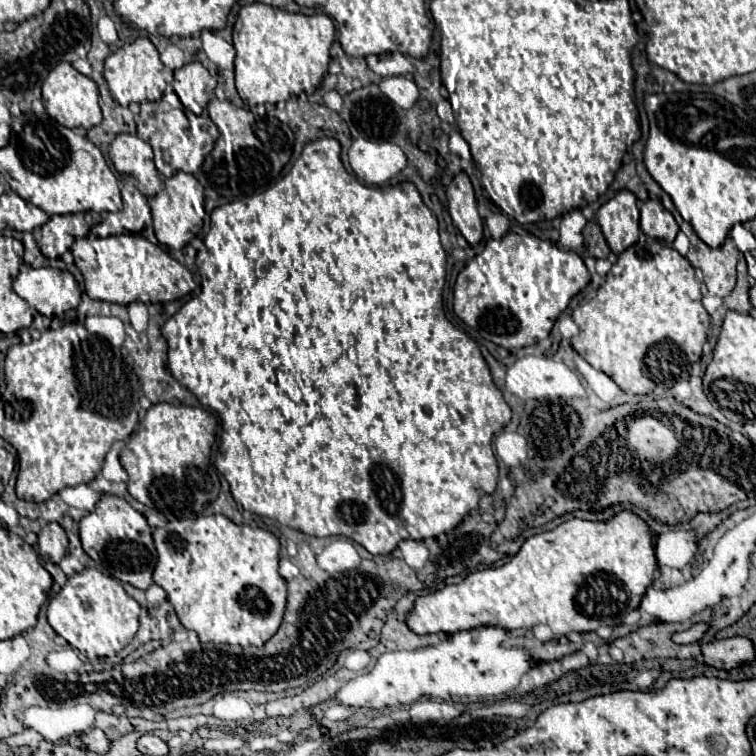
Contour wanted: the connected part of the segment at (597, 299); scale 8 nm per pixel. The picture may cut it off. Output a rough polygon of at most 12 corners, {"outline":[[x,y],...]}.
{"outline":[[643,237],[573,309],[573,349],[667,389],[711,319],[691,263]]}

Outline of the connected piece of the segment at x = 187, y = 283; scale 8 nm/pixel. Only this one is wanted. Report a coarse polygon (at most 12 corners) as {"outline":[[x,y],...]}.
{"outline":[[143,235],[71,245],[91,299],[163,303],[195,289]]}

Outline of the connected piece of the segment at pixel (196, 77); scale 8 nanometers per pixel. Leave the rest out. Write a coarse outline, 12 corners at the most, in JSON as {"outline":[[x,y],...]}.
{"outline":[[199,61],[175,71],[175,93],[195,115],[207,107],[217,77]]}

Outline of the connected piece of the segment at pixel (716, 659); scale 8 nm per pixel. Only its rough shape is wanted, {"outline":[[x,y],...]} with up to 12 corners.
{"outline":[[731,637],[701,645],[707,667],[733,669],[753,661],[753,643]]}

